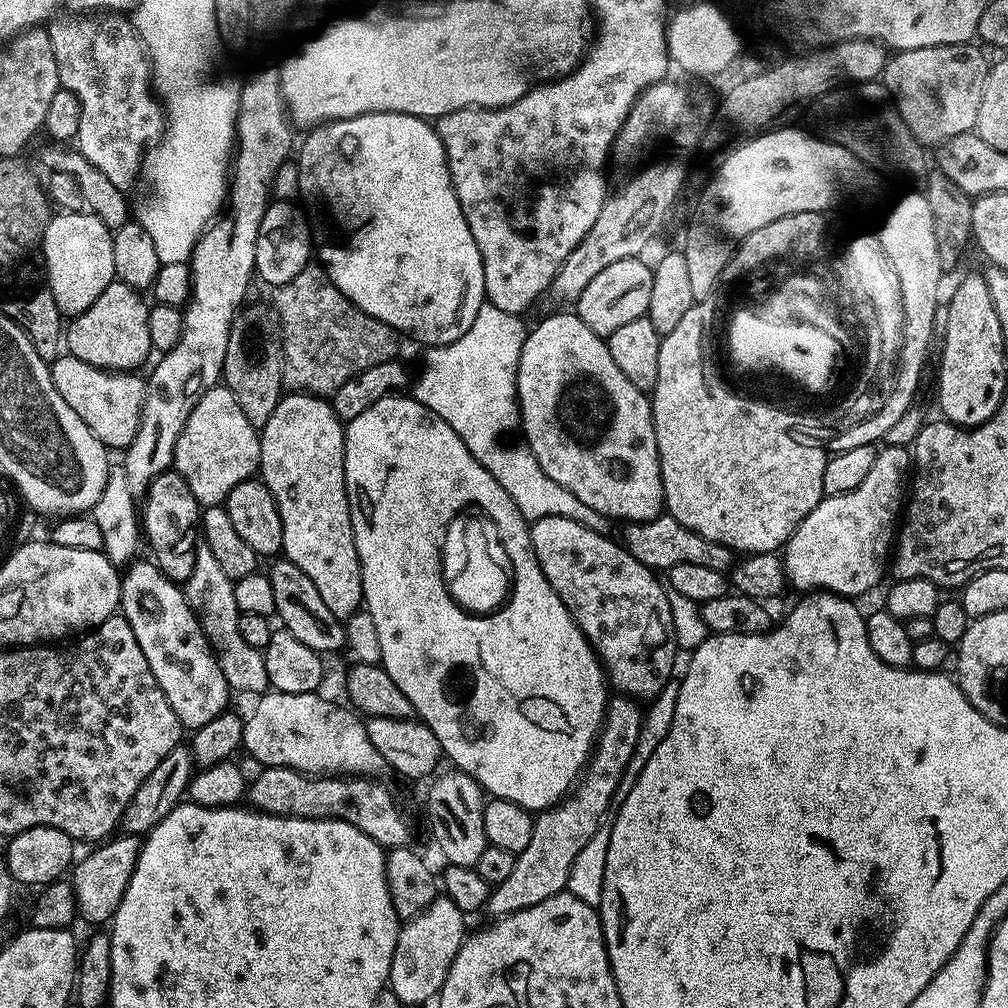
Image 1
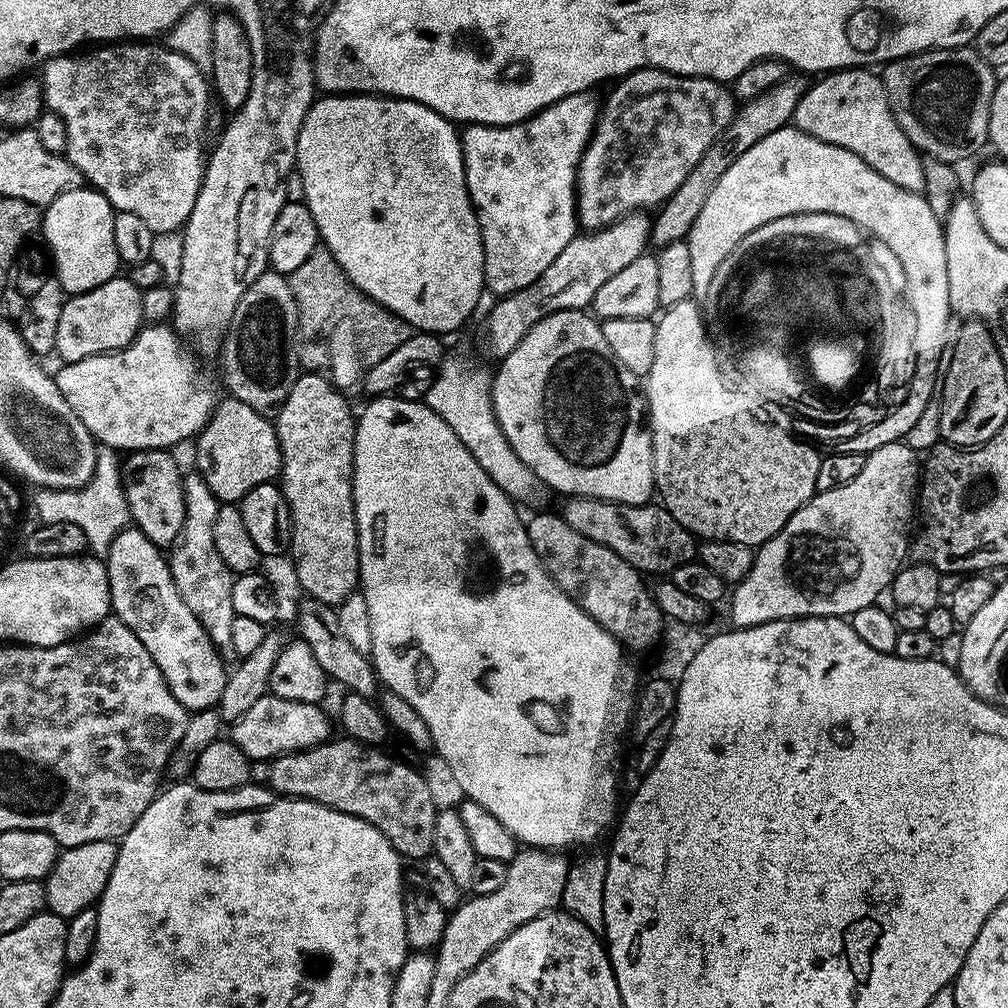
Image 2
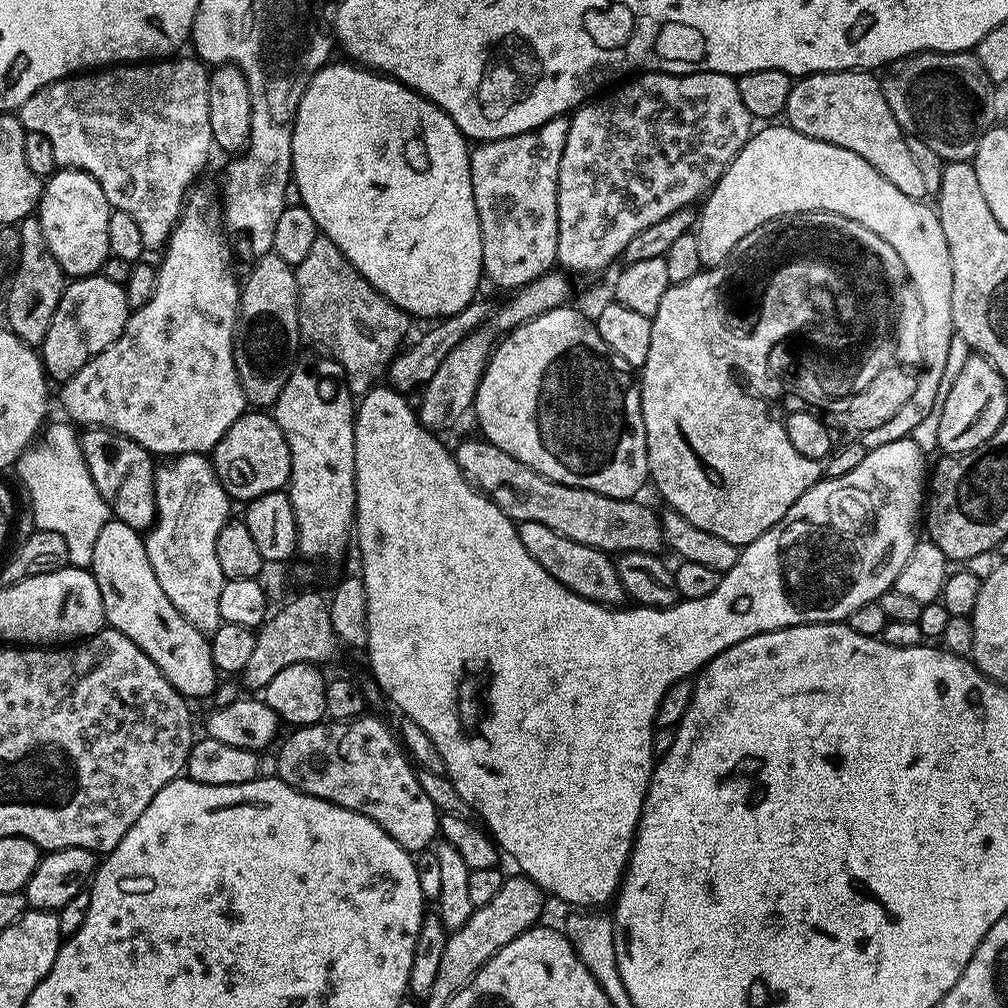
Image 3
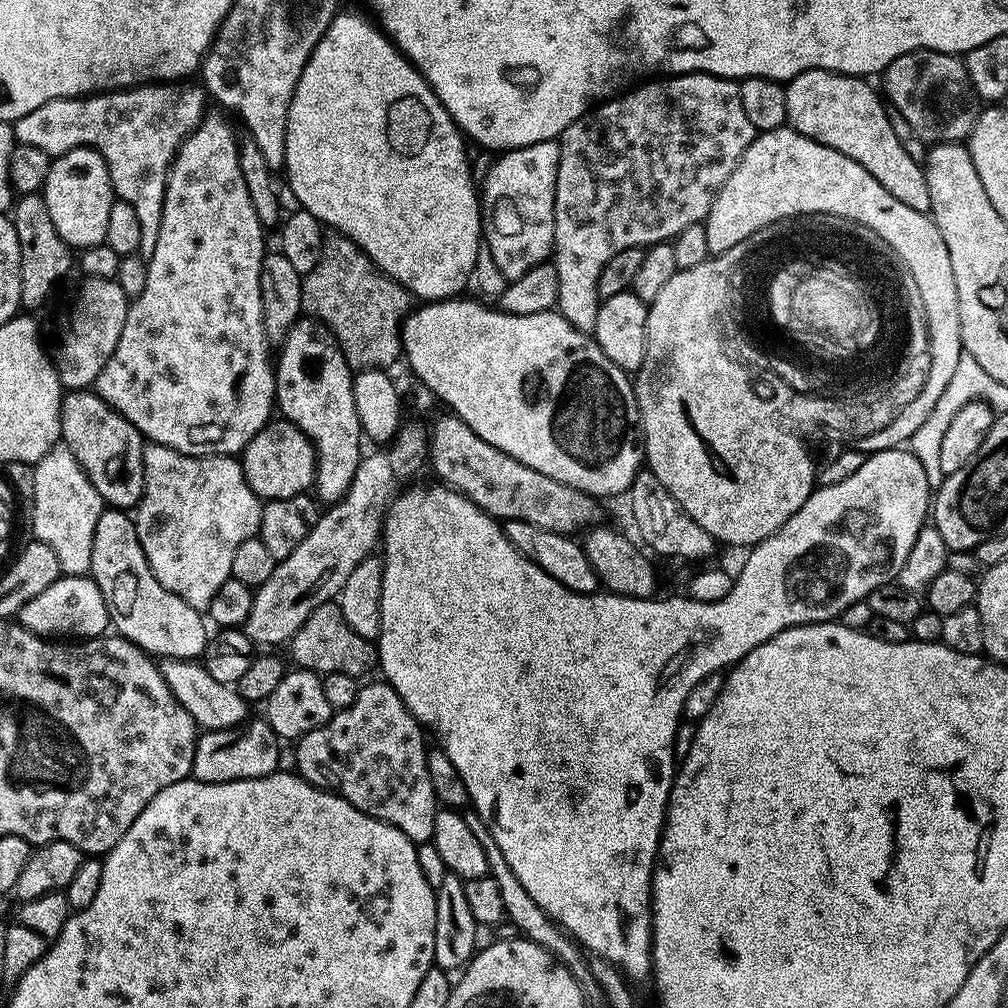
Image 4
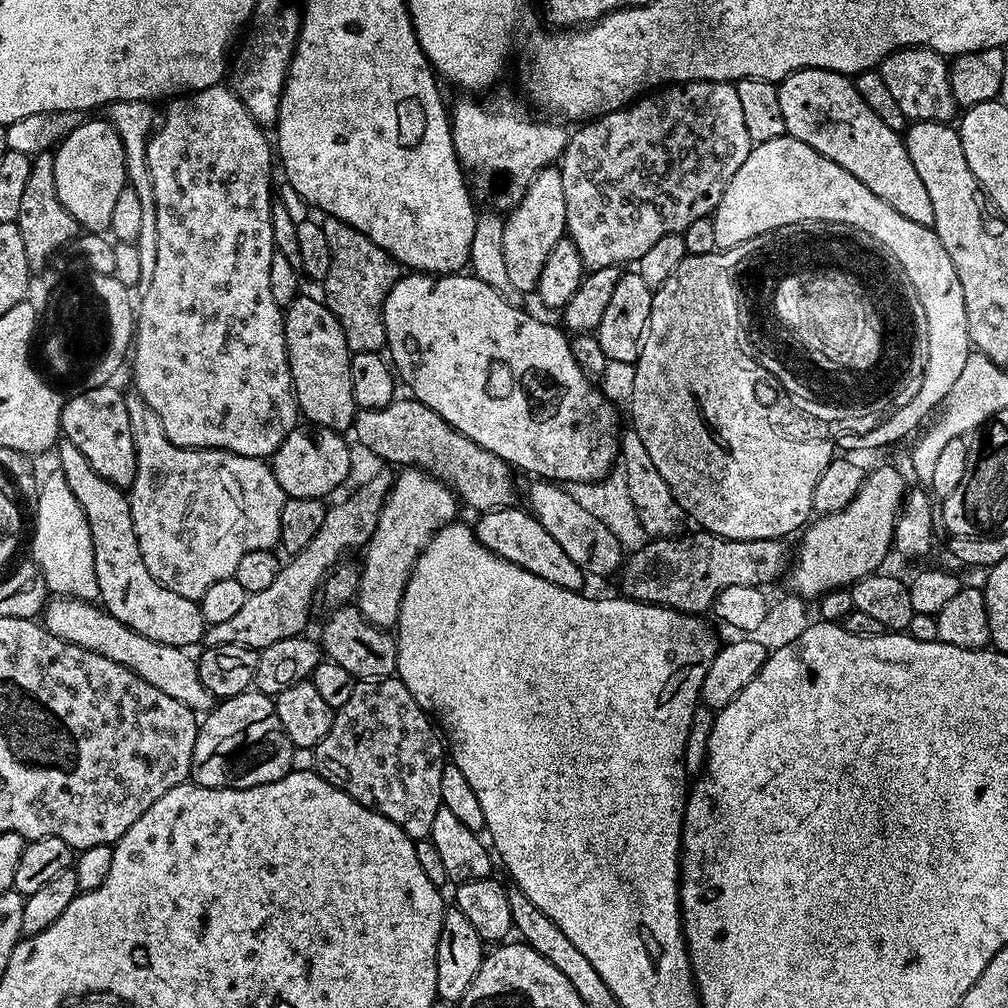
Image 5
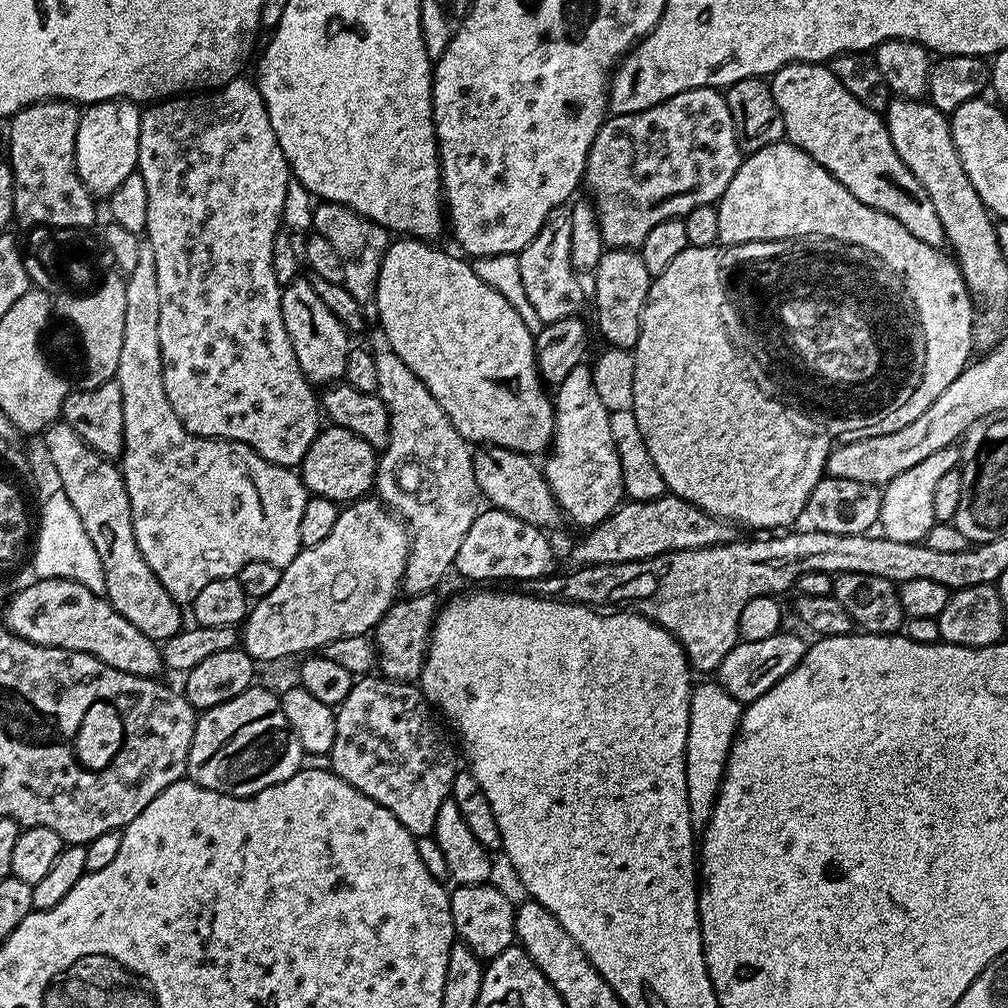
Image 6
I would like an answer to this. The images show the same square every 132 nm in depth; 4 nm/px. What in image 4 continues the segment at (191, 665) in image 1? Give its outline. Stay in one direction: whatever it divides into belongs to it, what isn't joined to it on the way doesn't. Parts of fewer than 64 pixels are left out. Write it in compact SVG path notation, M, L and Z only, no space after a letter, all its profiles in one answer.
M109 507L98 518L98 526L94 526L90 576L95 580L98 590L102 590L102 598L108 607L111 627L124 639L136 644L153 658L196 660L203 657L204 649L207 648L210 639L209 625L206 623L205 617L190 606L186 606L186 602L182 602L182 598L178 598L178 594L170 594L170 590L166 590L162 586L162 582L158 582L158 578L154 578L152 567L149 566L146 554L138 542L136 521L127 511Z

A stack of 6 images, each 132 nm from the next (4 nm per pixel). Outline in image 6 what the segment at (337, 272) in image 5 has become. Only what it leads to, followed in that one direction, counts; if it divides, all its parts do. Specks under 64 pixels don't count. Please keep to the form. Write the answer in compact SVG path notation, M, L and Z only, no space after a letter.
M320 202L312 209L312 226L315 235L326 238L330 246L342 258L343 286L362 306L372 306L376 303L376 287L378 274L384 261L384 255L390 243L388 229L378 226L372 220L367 220L362 214L350 210L350 206Z

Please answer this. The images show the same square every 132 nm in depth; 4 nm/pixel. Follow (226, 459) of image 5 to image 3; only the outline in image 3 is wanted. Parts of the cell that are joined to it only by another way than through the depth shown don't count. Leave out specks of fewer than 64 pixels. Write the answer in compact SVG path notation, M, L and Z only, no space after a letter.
M195 452L189 456L177 456L161 463L156 468L156 518L153 527L147 529L144 536L146 554L150 558L150 566L158 578L158 586L170 598L187 620L196 620L200 624L200 632L211 634L220 627L222 621L218 614L218 594L222 594L222 586L226 577L218 566L216 543L222 526L228 523L230 498L224 487L216 480L216 472L207 455Z

